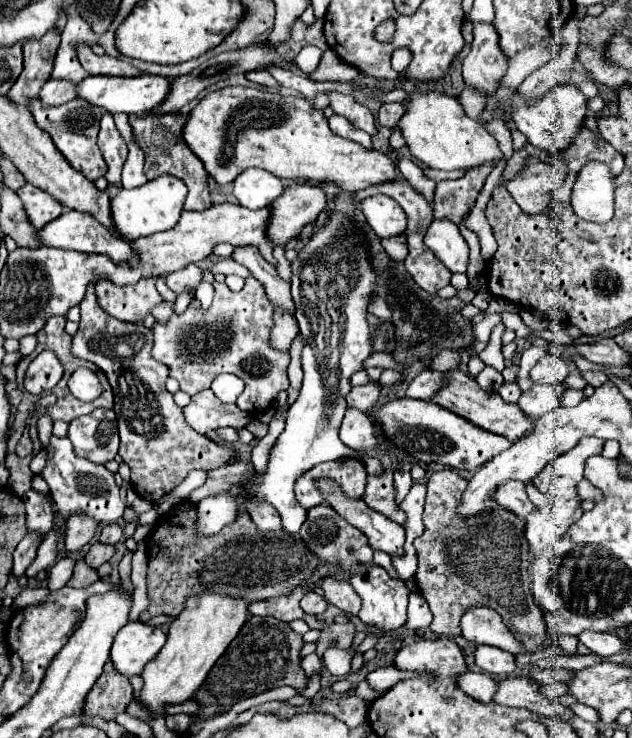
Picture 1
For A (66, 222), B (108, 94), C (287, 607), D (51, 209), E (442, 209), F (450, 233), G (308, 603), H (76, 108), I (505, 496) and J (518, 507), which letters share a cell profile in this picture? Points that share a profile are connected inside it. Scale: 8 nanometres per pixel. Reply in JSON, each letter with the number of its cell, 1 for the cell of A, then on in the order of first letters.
{"A":1,"B":2,"C":3,"D":4,"E":5,"F":6,"G":7,"H":8,"I":9,"J":9}

